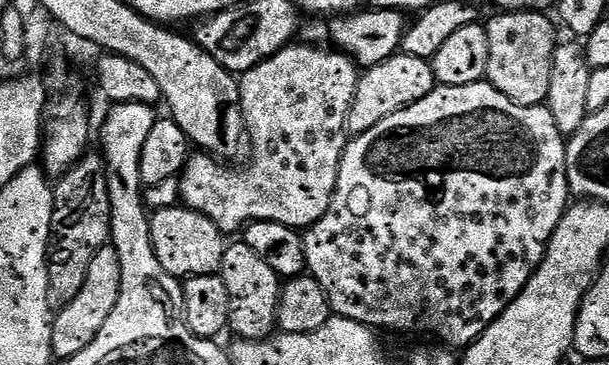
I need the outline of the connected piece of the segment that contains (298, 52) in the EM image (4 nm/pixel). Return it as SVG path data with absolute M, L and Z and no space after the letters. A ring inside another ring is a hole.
M292 45L290 47L286 47L284 51L278 51L273 57L269 57L266 59L264 63L261 65L257 65L253 69L249 69L248 71L242 72L241 82L239 84L239 101L243 104L243 122L245 124L246 134L249 136L249 143L255 146L255 160L252 161L248 167L231 167L235 165L228 165L226 162L220 161L218 158L212 157L206 153L195 153L192 154L191 158L188 159L185 166L183 166L182 175L178 176L179 185L180 185L180 193L181 199L186 206L192 207L197 213L201 213L205 217L209 217L209 221L213 221L213 225L217 225L220 231L224 233L230 233L230 231L236 231L236 233L242 232L244 228L246 228L249 223L256 223L257 221L273 221L274 223L280 223L281 225L285 225L286 227L294 227L296 229L306 229L308 227L312 227L313 224L318 221L320 217L329 209L329 205L333 201L333 197L335 196L335 190L337 189L337 177L339 176L339 170L341 169L341 161L343 160L343 150L347 148L347 144L349 142L349 132L347 129L347 118L349 117L349 109L353 105L353 97L357 93L357 85L359 84L359 76L361 74L360 68L357 66L355 60L349 58L348 55L344 55L340 53L338 50L330 49L331 51L323 51L322 46L319 45L302 45L303 47L299 47L300 45Z

